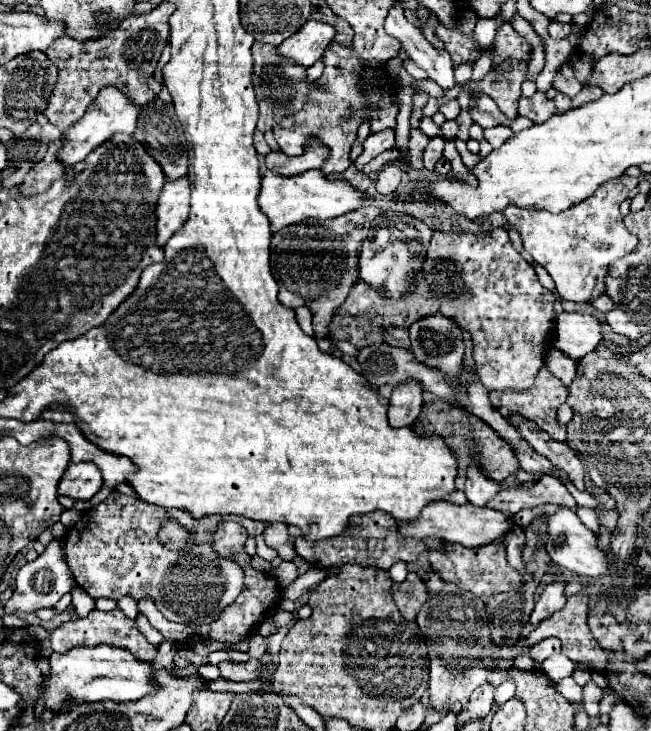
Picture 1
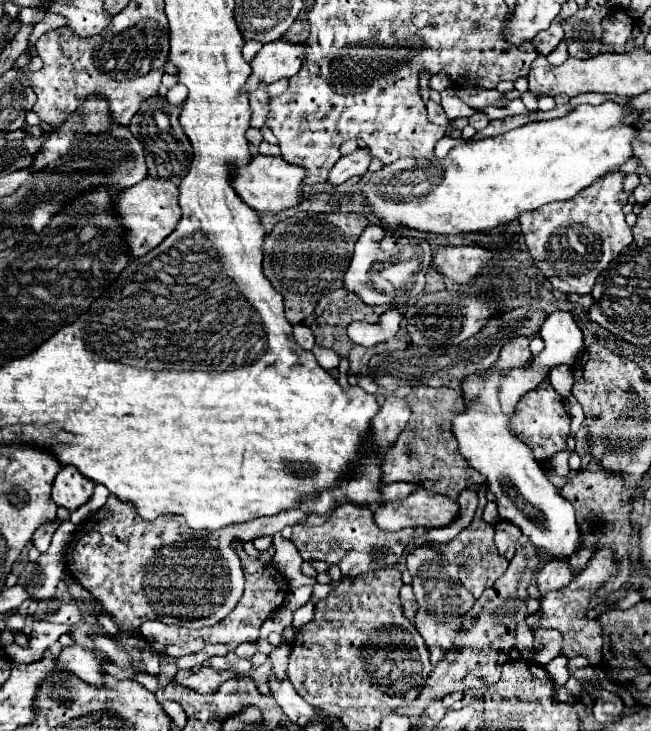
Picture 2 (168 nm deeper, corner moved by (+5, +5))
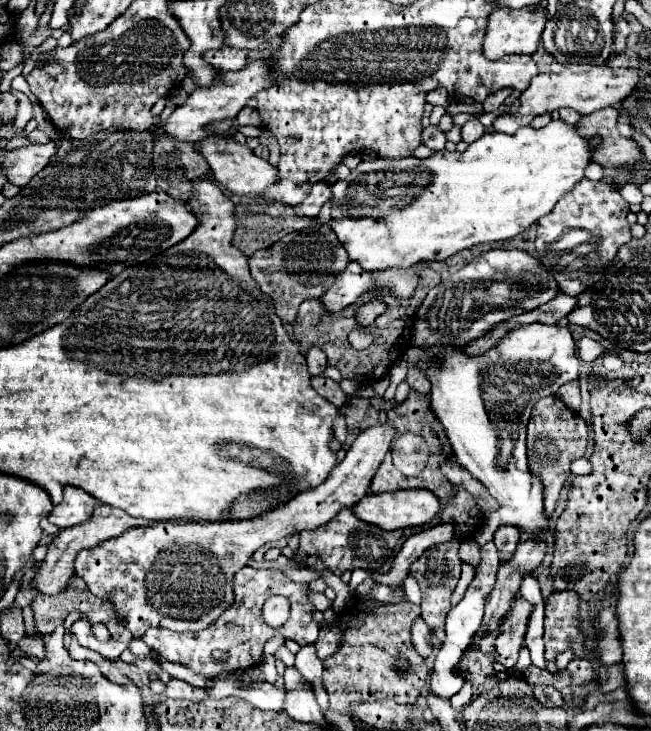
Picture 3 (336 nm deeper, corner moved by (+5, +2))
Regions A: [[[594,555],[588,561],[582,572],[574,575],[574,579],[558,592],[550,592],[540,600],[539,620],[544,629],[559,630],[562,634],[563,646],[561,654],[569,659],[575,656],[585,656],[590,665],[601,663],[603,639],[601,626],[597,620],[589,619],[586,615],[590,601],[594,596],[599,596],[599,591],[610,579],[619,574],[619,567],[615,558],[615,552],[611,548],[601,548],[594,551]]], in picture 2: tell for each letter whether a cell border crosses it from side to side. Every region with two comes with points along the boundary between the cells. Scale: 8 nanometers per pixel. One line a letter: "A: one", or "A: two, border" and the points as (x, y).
A: one

